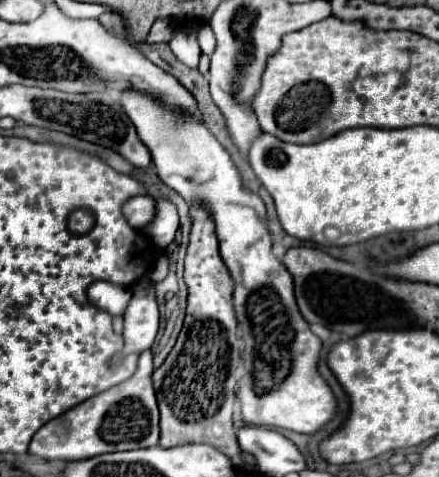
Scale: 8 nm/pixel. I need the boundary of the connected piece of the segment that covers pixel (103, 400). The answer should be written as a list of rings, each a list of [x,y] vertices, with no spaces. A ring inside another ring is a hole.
[[[151,351],[139,355],[139,367],[135,375],[95,399],[87,399],[71,411],[43,425],[31,439],[29,453],[47,461],[79,461],[111,451],[129,451],[141,447],[153,447],[159,443],[159,409],[151,383]]]

